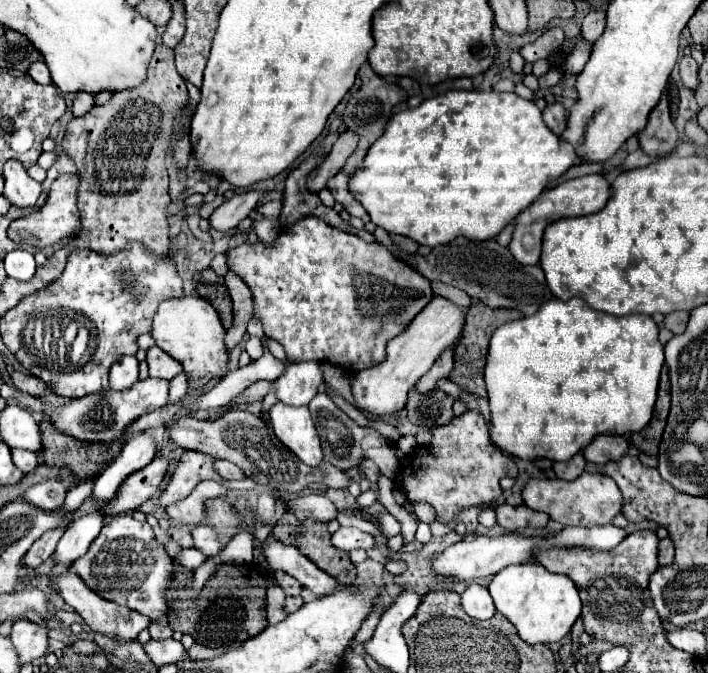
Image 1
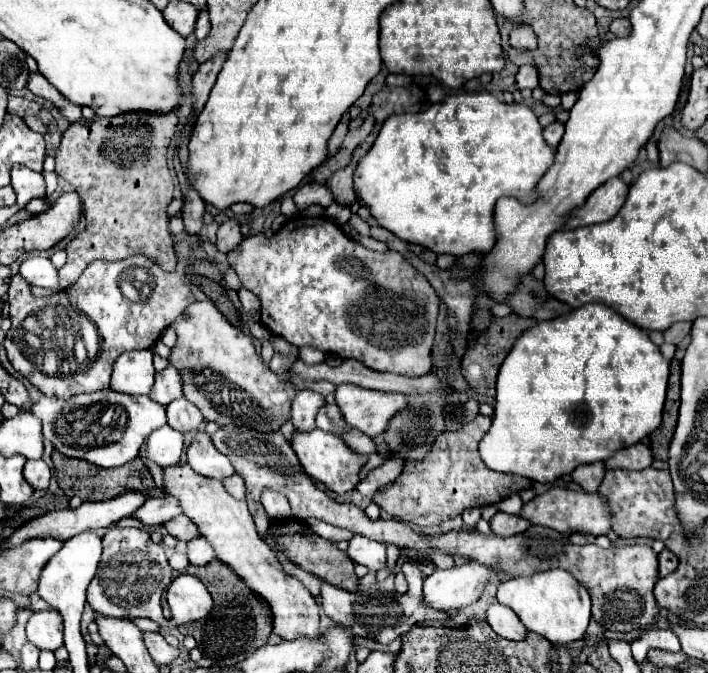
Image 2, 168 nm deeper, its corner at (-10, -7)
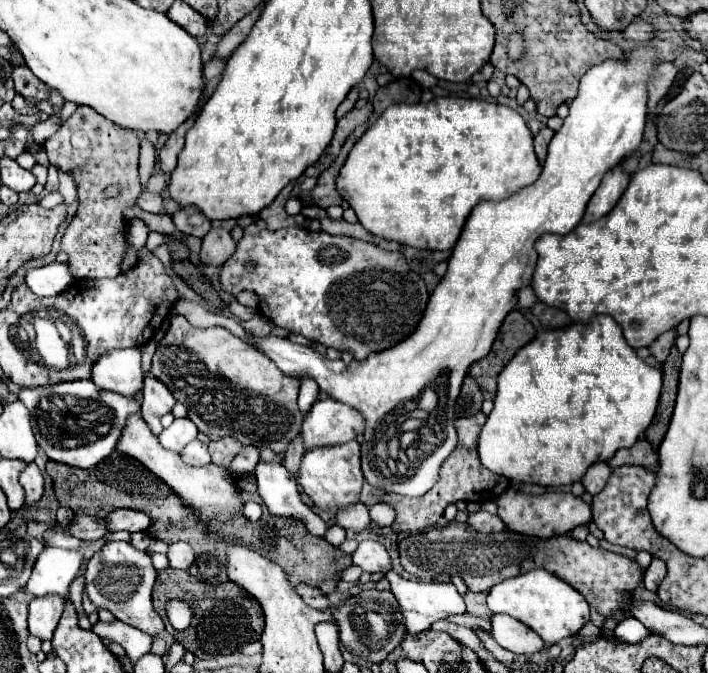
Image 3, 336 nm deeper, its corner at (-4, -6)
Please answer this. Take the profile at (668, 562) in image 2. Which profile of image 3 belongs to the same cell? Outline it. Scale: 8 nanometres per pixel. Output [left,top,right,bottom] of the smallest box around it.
[643,557,667,591]

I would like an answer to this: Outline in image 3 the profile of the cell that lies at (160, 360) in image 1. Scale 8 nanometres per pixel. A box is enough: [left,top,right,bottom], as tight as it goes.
[141,375,175,435]

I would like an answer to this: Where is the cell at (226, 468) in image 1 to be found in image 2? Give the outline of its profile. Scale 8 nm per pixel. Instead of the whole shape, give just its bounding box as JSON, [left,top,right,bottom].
[187,432,235,480]

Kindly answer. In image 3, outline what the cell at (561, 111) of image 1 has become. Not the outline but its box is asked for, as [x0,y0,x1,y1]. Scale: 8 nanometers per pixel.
[535,127,555,161]

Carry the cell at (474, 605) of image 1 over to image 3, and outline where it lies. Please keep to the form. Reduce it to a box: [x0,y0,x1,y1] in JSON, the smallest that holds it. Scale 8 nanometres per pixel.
[491,613,543,655]

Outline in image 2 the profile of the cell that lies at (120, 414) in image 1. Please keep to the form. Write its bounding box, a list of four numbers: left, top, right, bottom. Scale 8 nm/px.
[31,390,167,468]

